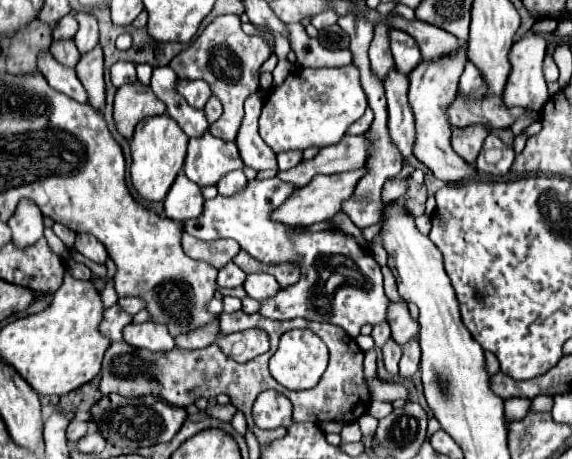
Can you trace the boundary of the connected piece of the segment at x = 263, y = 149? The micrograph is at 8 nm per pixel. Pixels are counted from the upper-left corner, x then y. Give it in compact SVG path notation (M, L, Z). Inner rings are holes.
M260 90L250 94L244 104L244 120L236 136L236 146L240 150L240 158L244 166L254 168L256 172L260 170L278 170L276 166L276 154L264 144L264 140L258 134L258 116L264 100Z

